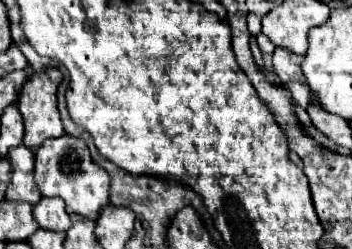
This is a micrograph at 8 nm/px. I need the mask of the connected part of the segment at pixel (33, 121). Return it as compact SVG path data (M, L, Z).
M58 69L32 75L20 91L18 109L24 117L24 145L38 149L46 139L62 137L64 127L56 107L56 89L62 81Z

